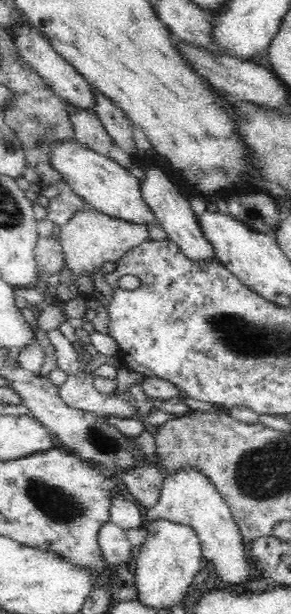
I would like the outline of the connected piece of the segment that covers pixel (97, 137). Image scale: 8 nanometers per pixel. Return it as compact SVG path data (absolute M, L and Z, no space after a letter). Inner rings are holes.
M78 109L70 115L70 120L76 140L102 155L109 155L113 139L93 110Z

